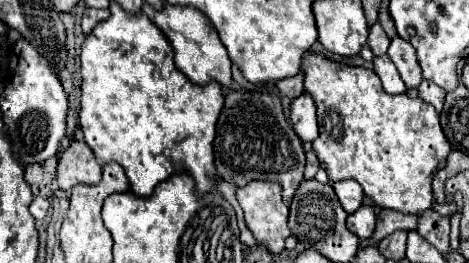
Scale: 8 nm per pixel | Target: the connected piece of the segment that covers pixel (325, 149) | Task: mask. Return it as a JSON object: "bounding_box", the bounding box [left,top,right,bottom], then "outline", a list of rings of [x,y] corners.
{"bounding_box":[302,52,450,214],"outline":[[[306,52],[302,58],[302,72],[306,76],[306,92],[312,94],[318,106],[320,136],[314,140],[314,150],[330,182],[346,178],[360,182],[364,194],[380,208],[392,208],[404,214],[422,214],[428,210],[432,206],[432,178],[446,166],[446,158],[450,154],[450,144],[442,132],[435,108],[420,98],[410,98],[408,94],[386,94],[376,72],[360,66],[348,66],[322,54]]]}

